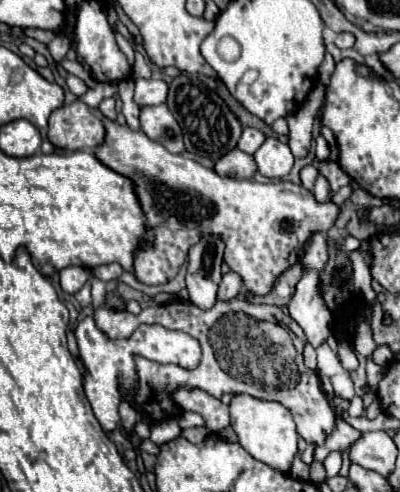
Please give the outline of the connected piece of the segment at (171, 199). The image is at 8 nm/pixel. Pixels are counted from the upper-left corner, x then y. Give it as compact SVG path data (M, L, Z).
M105 118L103 124L107 128L107 136L103 144L95 148L95 156L111 170L133 180L139 202L147 216L149 246L137 252L135 272L133 272L145 284L163 284L171 280L177 274L179 266L187 260L187 250L191 244L199 240L199 232L201 232L201 234L219 234L225 240L225 262L233 272L241 276L247 292L267 294L271 292L275 280L279 280L279 276L287 268L295 266L303 258L311 236L317 232L325 234L335 224L341 212L341 208L331 200L317 202L313 192L303 188L301 184L293 184L293 182L259 184L253 180L233 180L227 176L219 176L215 170L201 166L197 160L167 152L161 144L149 140L141 130L135 132L127 126L119 126L117 122Z

